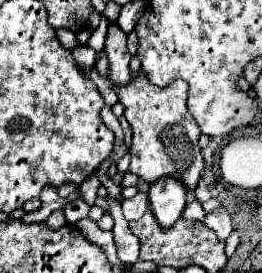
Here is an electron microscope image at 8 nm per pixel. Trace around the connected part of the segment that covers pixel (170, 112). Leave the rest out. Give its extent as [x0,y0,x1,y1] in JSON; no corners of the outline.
[113,70,203,194]

